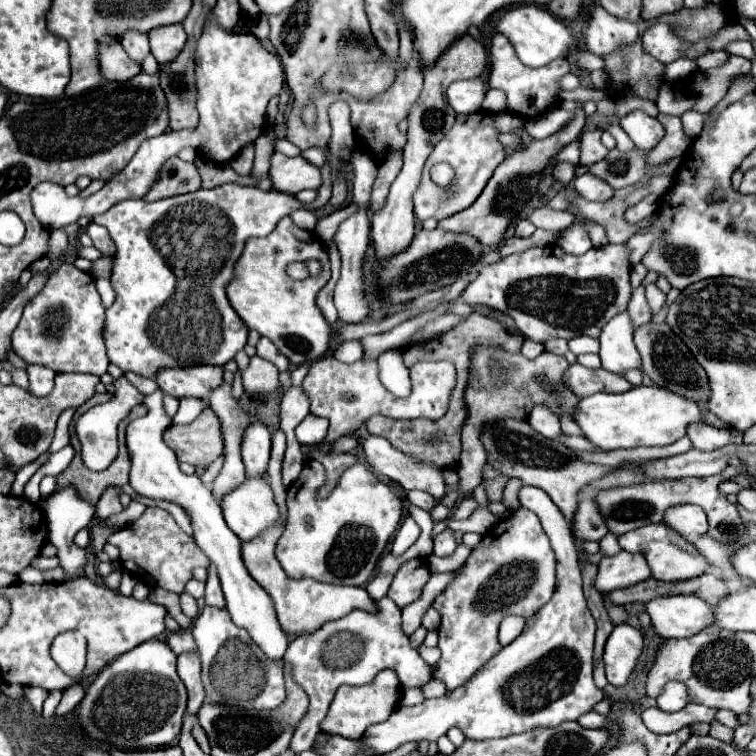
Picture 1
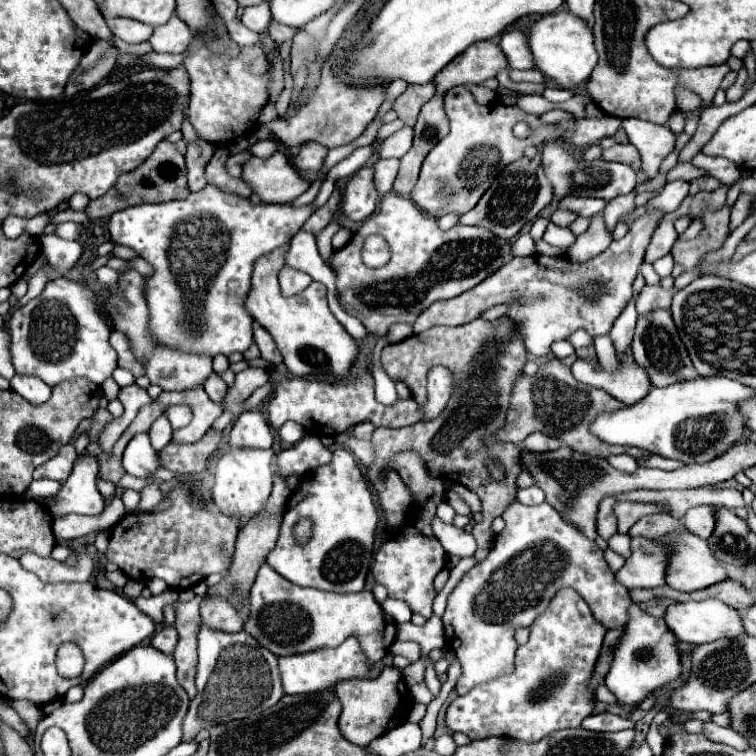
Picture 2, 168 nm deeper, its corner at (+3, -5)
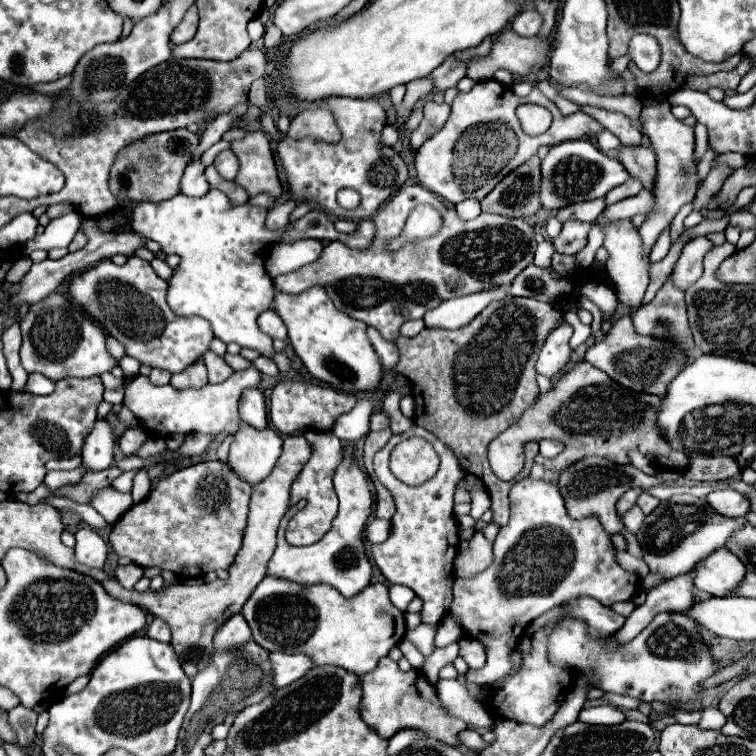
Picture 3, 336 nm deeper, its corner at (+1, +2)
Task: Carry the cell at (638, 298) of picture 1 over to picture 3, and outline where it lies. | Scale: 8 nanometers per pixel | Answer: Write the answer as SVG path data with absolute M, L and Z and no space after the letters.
M706 236L690 240L674 266L674 270L668 276L668 282L672 282L676 288L686 290L690 284L694 284L702 276L702 258L712 248L712 242Z

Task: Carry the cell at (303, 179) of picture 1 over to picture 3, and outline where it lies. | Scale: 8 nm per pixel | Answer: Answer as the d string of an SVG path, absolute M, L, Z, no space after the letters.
M262 130L250 132L242 140L234 140L232 152L240 160L240 170L234 182L240 184L250 196L270 192L274 198L278 198L282 194L274 154Z

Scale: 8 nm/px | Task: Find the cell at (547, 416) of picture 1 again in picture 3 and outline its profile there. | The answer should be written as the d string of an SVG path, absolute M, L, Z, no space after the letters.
M540 440L538 446L540 446L540 454L542 454L544 458L554 458L554 456L558 456L558 454L562 452L562 448L564 448L564 444L562 444L560 440Z

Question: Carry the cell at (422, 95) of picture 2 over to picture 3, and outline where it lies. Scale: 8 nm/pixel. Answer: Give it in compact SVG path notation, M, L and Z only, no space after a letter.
M448 56L432 74L432 82L434 82L434 102L442 102L444 100L444 90L452 88L458 84L460 78L466 76L466 64L456 60L454 56Z

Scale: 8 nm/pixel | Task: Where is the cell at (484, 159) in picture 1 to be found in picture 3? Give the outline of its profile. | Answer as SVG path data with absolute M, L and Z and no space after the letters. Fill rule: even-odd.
M484 80L478 82L470 92L456 94L448 122L438 134L434 134L420 146L418 154L414 156L414 168L418 184L438 194L446 202L458 204L466 198L482 200L508 172L512 172L530 156L534 156L540 146L554 146L566 140L594 138L598 132L602 132L602 124L598 124L592 116L584 112L562 116L556 104L550 102L536 86L526 98L518 98L508 86L502 86L496 80ZM526 102L540 104L552 112L554 120L546 134L528 136L522 132L514 110ZM486 144L490 144L490 148L496 150L480 150L488 148Z

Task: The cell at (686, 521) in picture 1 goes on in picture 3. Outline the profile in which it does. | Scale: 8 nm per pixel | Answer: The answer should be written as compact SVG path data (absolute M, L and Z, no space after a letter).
M716 490L716 492L710 492L706 496L710 508L714 508L716 512L722 512L722 516L744 516L750 508L750 502L744 494L736 492L736 490Z

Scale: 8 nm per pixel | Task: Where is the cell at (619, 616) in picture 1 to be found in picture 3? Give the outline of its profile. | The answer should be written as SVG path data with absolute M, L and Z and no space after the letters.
M530 478L516 482L510 490L510 522L508 526L500 528L494 540L494 562L478 576L454 578L454 600L450 604L450 614L458 618L466 634L480 642L486 650L486 664L478 670L468 670L466 682L484 688L508 676L514 668L512 654L516 650L516 642L522 636L526 624L554 606L562 606L578 596L596 598L604 606L626 602L634 596L636 582L638 578L634 578L634 574L626 572L614 560L614 546L596 518L574 520L568 516L556 484L544 480L534 482Z

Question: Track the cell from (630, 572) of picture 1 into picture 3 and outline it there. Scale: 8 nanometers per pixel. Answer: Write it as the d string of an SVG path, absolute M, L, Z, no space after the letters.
M672 496L670 500L662 502L652 514L646 516L642 528L638 530L636 538L642 544L644 562L650 572L662 576L662 580L670 580L670 576L680 576L682 572L690 572L694 564L706 558L716 548L724 546L728 536L742 528L746 518L724 518L716 514L706 500L694 496Z

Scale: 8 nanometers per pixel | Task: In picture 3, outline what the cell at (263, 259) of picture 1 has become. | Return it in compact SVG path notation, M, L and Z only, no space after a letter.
M320 286L308 288L300 294L276 292L272 308L274 312L278 312L278 316L282 316L294 352L300 356L306 370L314 378L328 382L342 392L360 392L378 386L382 378L382 368L366 336L368 326L334 308L332 300Z

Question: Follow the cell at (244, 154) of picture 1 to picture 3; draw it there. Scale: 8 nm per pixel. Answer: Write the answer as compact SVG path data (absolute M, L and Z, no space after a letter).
M224 150L224 152L220 152L220 154L216 156L214 166L216 166L216 170L220 172L222 178L234 180L234 176L236 176L236 172L238 172L238 158L234 156L234 152Z

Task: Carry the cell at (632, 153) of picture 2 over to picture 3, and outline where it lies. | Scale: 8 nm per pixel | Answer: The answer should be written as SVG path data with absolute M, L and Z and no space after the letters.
M638 146L638 148L618 148L620 152L620 162L624 164L624 168L638 178L646 190L652 188L654 184L654 164L656 164L656 156L652 152L652 148L648 146Z

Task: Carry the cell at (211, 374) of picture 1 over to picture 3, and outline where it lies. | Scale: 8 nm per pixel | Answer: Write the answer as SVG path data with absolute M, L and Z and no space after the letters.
M130 256L122 266L116 266L112 260L102 260L74 276L70 282L70 298L98 320L110 336L118 338L128 356L150 368L178 374L210 350L214 334L204 318L174 316L166 304L166 288L168 282L158 278L146 260Z

